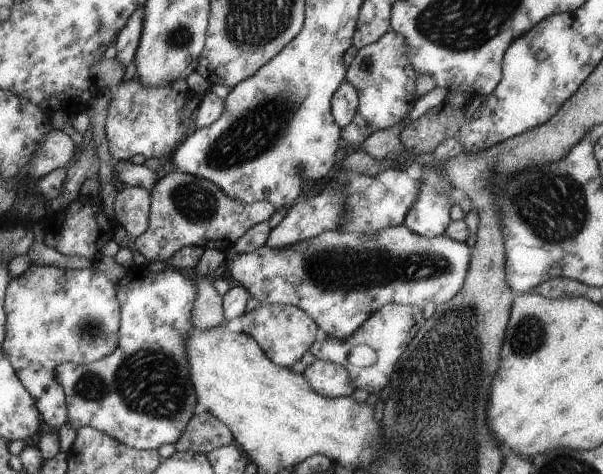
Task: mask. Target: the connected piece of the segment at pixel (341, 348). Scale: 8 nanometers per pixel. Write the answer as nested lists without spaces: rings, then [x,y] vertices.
[[[389,303],[363,322],[352,335],[344,340],[328,336],[315,343],[311,352],[317,359],[344,363],[354,379],[356,388],[365,388],[369,393],[381,392],[379,388],[383,388],[391,380],[395,365],[401,360],[402,354],[413,342],[415,333],[424,326],[425,321],[423,309]]]

